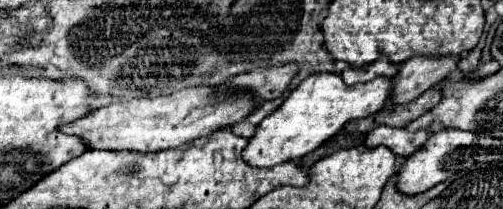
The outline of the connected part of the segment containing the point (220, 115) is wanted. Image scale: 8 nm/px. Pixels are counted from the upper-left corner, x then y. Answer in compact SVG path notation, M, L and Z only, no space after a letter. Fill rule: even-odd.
M188 87L176 91L172 95L156 97L156 99L132 99L122 103L112 103L88 113L82 119L72 123L64 123L60 127L62 133L80 137L88 149L100 151L164 151L180 147L196 137L208 137L210 133L218 131L220 127L230 127L252 113L256 101L246 95L238 93L236 97L222 97L214 95L214 87Z

